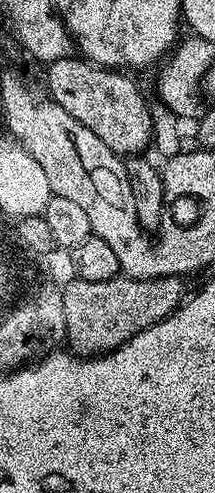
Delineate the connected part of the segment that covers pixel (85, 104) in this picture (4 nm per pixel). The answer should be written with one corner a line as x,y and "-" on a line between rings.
79,56
57,60
50,63
46,70
47,86
45,85
45,90
49,97
57,104
61,104
61,108
65,108
65,112
69,112
69,116
73,116
73,120
77,120
82,126
89,128
89,132
93,132
93,136
101,136
101,140
105,140
105,144
114,154
139,156
144,153
143,149
146,146
148,148
152,145
151,107
148,100
143,99
138,84
133,79
126,78
131,76
110,68
96,66

